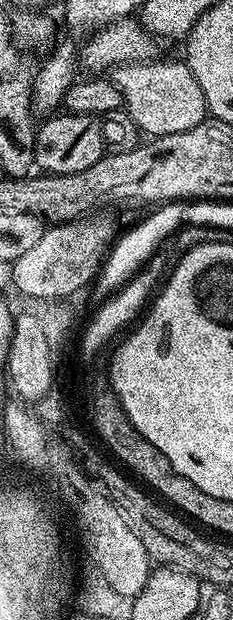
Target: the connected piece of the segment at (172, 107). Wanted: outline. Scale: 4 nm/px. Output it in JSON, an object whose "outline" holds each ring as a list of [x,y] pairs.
{"outline":[[[160,60],[128,63],[110,73],[110,80],[120,88],[123,108],[139,132],[148,133],[149,138],[190,131],[190,127],[198,127],[198,123],[209,116],[206,95],[202,95],[202,87],[198,87],[198,79],[194,79],[194,71],[190,71],[187,60]]]}

